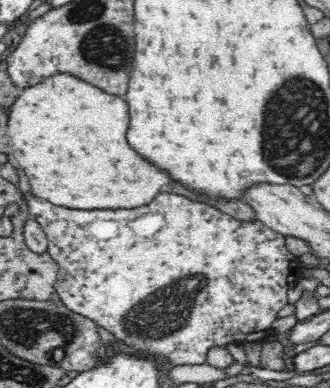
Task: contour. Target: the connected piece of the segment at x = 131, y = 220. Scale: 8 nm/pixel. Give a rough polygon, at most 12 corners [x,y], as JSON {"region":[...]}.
{"region":[[26,200],[55,297],[174,365],[303,277],[260,220]]}

